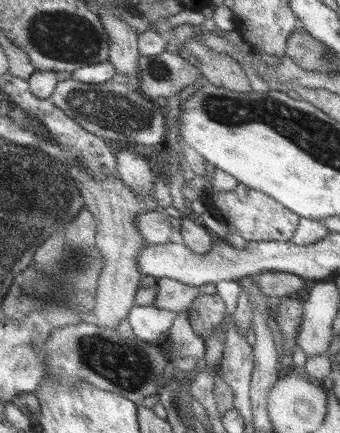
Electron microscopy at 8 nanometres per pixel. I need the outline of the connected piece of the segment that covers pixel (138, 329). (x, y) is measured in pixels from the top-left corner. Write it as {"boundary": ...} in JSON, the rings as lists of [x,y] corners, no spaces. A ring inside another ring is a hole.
{"boundary":[[[133,306],[126,315],[132,335],[143,341],[159,342],[169,329],[175,313],[155,306]]]}

